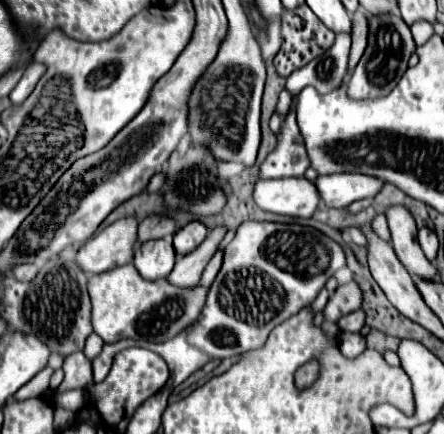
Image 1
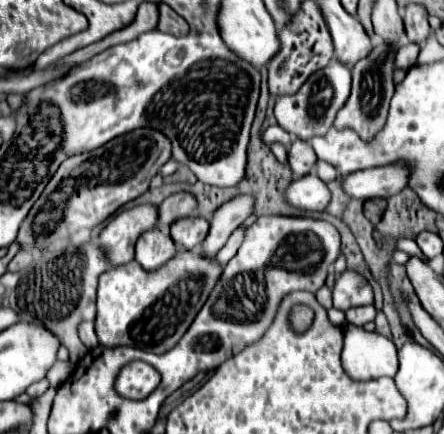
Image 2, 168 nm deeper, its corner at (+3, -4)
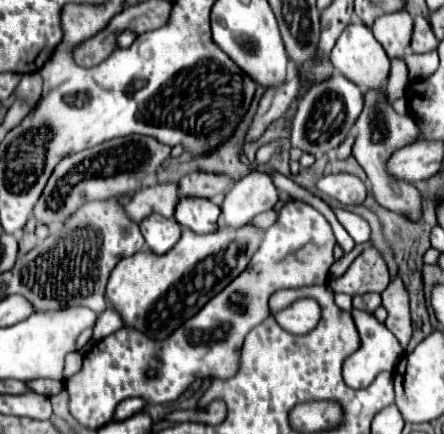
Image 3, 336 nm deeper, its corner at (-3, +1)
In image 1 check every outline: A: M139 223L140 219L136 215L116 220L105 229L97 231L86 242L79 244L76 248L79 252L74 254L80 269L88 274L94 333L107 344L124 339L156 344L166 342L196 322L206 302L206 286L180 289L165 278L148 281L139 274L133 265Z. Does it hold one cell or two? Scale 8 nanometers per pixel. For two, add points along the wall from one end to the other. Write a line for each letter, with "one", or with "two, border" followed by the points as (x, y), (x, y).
A: two, border (132, 263), (124, 263), (100, 273), (94, 273), (88, 277)

